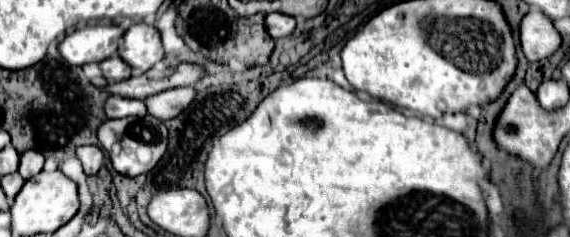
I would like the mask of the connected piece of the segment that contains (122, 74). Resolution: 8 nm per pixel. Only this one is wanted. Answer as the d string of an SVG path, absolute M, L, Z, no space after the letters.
M112 56L104 62L100 62L100 66L102 66L102 72L104 72L104 78L110 80L110 82L120 82L120 80L126 80L134 74L134 70L128 64L124 64L124 60L118 58L118 56Z

